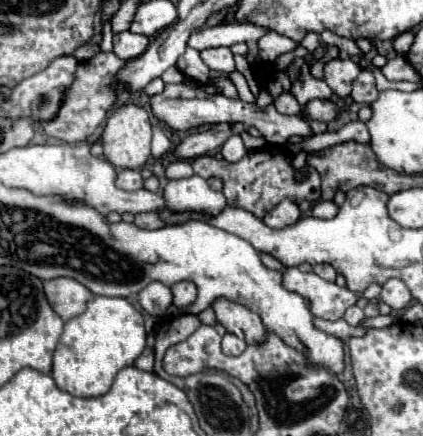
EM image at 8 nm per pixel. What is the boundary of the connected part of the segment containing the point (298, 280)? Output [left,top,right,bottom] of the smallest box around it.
[285,267,357,321]

